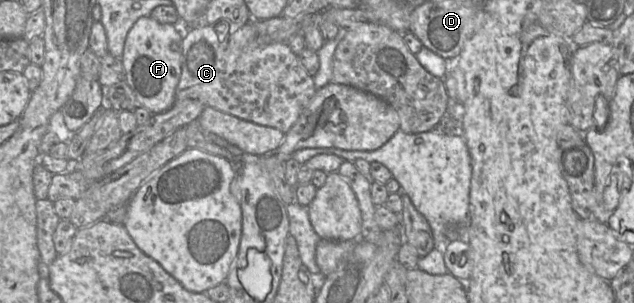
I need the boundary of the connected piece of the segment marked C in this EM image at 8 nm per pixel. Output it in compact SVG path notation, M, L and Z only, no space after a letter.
M254 19L220 39L206 23L185 27L181 75L175 102L196 99L240 119L276 128L282 133L297 121L316 92L311 76L287 42L259 44Z

